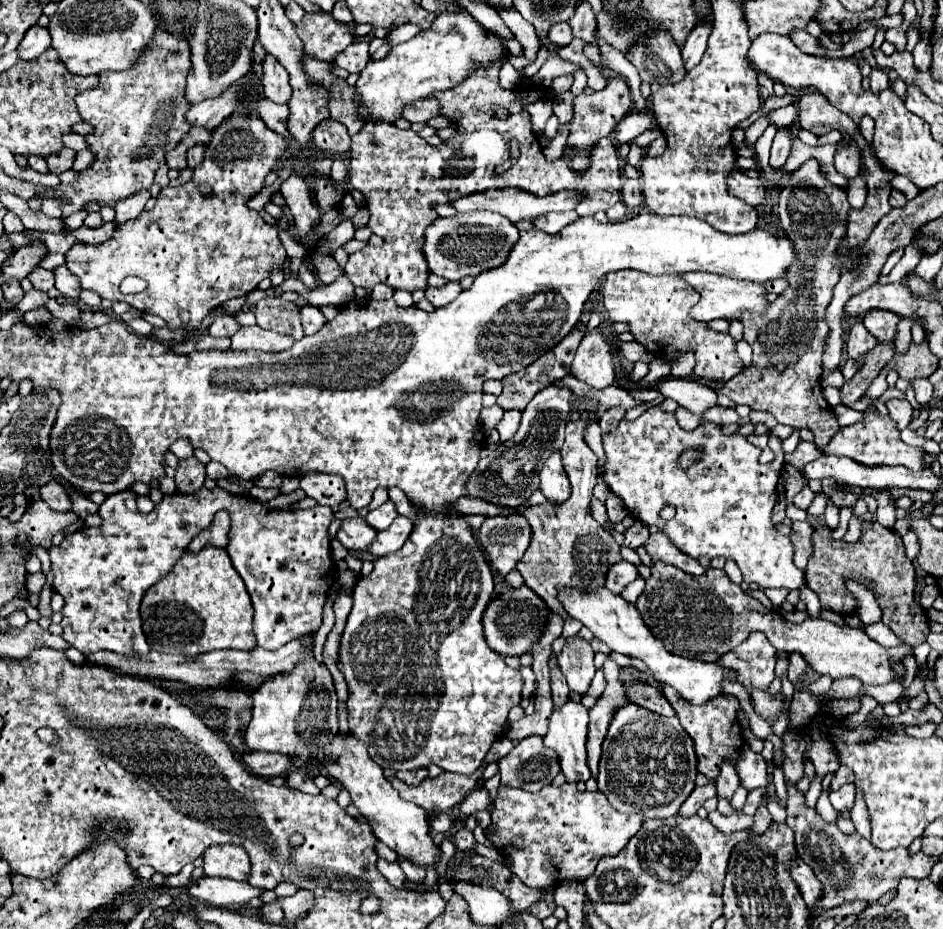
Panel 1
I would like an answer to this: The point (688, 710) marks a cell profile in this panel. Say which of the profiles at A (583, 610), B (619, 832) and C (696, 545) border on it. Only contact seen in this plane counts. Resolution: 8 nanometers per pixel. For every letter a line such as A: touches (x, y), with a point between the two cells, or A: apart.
A: touches (686, 699)
B: apart
C: apart

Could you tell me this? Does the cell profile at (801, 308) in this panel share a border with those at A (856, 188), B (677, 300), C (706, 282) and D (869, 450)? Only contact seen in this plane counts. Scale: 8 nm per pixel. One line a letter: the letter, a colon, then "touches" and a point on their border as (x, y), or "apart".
A: touches (846, 197)
B: touches (733, 375)
C: touches (755, 312)
D: touches (831, 439)

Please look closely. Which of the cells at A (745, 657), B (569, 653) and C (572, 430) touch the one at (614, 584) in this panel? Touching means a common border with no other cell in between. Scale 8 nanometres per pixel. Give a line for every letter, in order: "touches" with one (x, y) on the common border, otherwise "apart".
A: apart
B: apart
C: touches (607, 571)

